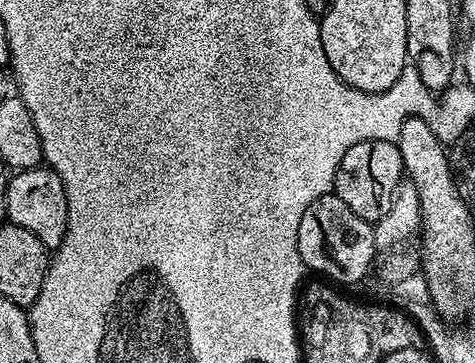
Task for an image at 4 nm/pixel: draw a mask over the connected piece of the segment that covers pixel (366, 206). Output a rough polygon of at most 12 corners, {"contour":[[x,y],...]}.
{"contour":[[398,142],[353,145],[334,194],[373,225],[405,172]]}

